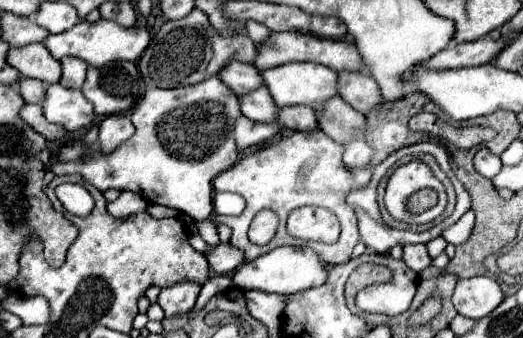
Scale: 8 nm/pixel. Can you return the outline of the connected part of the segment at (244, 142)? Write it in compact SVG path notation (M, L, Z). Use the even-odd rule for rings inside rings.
M244 115L236 121L236 129L234 129L238 149L246 149L250 145L264 143L274 133L276 133L276 127L274 125L270 125L270 123L254 123L254 121L246 119Z

